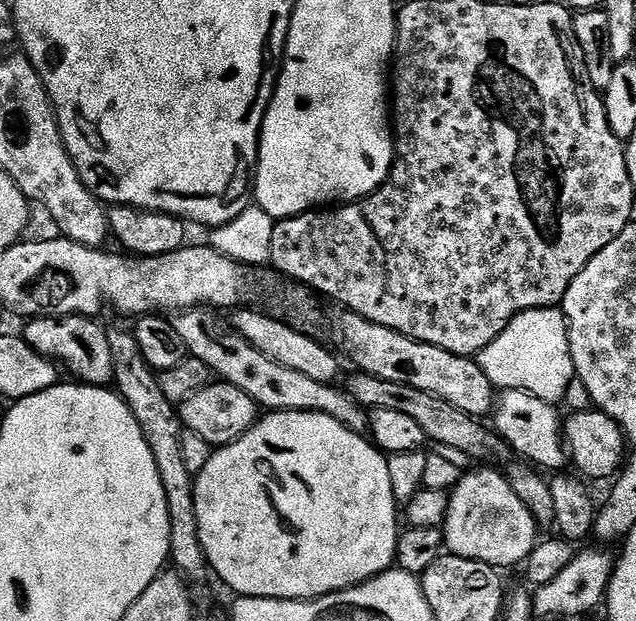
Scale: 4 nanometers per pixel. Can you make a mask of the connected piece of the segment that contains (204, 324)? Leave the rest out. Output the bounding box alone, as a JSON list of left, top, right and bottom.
[174,307,370,433]

